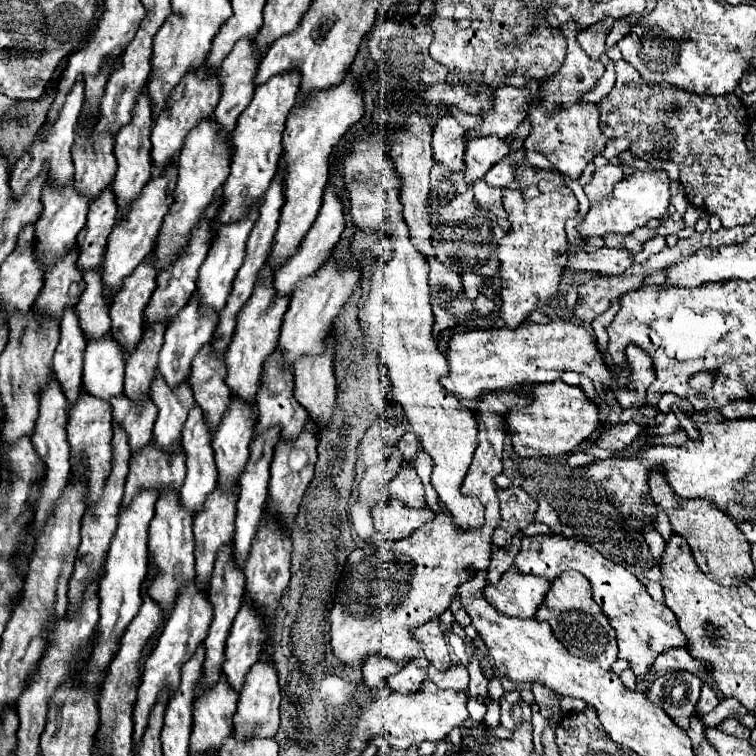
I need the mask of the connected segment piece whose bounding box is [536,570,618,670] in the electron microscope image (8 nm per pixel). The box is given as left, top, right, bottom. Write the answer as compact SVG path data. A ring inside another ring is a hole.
M570 570L568 574L562 574L560 578L552 580L552 586L544 602L540 604L540 610L536 612L536 618L546 620L552 626L556 638L568 648L570 654L578 658L594 660L600 666L604 666L604 670L610 670L612 664L616 662L618 650L616 650L614 630L608 624L608 618L602 614L602 610L592 602L588 580L584 580L582 574L576 574Z

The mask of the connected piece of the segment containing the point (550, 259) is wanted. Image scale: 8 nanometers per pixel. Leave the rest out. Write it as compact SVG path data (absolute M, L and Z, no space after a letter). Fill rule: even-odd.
M530 162L514 164L514 180L502 192L504 210L508 210L510 230L500 240L498 258L500 258L500 276L504 282L502 290L502 308L500 318L506 326L520 326L532 310L546 306L558 290L560 276L566 266L566 256L560 254L566 250L568 240L564 232L564 222L578 212L578 200L574 192L564 184L558 170L538 168ZM536 186L540 194L536 198L524 198L522 190Z

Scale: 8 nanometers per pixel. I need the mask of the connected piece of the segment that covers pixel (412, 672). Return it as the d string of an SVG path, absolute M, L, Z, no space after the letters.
M420 654L416 658L412 658L408 664L404 664L404 668L388 678L388 686L394 692L400 694L412 694L420 688L420 684L426 680L426 670L428 670L428 660Z

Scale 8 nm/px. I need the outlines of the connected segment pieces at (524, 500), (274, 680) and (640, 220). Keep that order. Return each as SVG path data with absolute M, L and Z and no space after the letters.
M510 486L506 490L498 488L498 500L500 500L502 522L494 530L494 546L502 548L502 544L510 544L516 532L534 522L534 512L538 508L538 502L534 502L518 486Z
M262 658L248 670L244 686L240 690L240 702L238 710L234 714L234 728L238 738L248 738L248 736L274 736L280 724L280 686L278 686L278 674L274 668L274 658Z
M664 170L656 172L634 172L632 176L622 178L612 194L606 200L592 202L590 212L586 214L584 222L576 226L578 234L588 240L594 236L606 236L606 234L630 234L640 226L646 226L648 220L652 218L662 218L668 212L670 204L670 188L668 188L668 174Z

